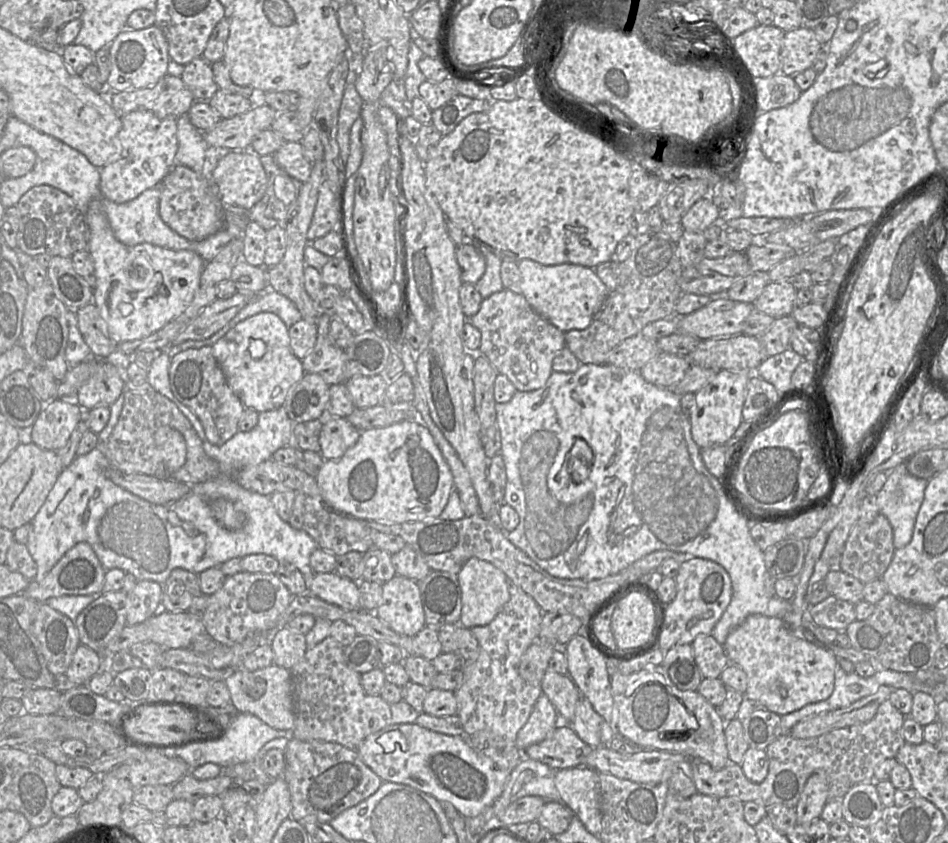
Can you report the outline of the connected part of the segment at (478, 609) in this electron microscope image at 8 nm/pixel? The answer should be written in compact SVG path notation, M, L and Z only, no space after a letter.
M470 558L457 574L461 588L462 610L460 625L471 629L489 624L509 601L509 580L506 575L491 563Z

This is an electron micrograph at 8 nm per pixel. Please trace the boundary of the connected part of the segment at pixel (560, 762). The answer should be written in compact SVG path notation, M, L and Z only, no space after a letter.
M561 722L545 740L528 747L523 755L554 770L562 770L583 766L592 749L570 724Z

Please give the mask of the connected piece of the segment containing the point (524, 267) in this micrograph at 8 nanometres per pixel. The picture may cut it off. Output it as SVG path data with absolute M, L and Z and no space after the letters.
M531 259L519 261L518 268L522 295L528 304L563 333L586 329L609 295L595 268L578 264L543 265Z

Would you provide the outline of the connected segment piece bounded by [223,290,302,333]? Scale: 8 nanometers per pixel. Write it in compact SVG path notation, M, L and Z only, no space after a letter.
M267 290L260 294L257 299L241 309L237 315L223 327L223 329L228 328L228 333L228 330L230 330L238 321L242 321L261 312L271 312L276 314L288 328L302 319L301 313L290 299L274 290Z

